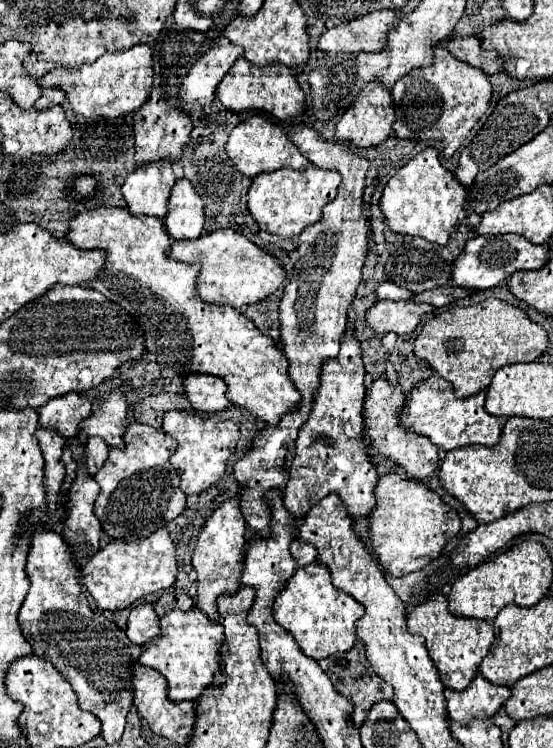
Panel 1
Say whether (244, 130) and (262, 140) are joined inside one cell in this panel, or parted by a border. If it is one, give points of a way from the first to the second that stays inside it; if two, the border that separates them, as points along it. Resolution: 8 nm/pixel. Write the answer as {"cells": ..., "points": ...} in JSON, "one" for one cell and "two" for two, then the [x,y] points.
{"cells":"one","points":[[253,132]]}

